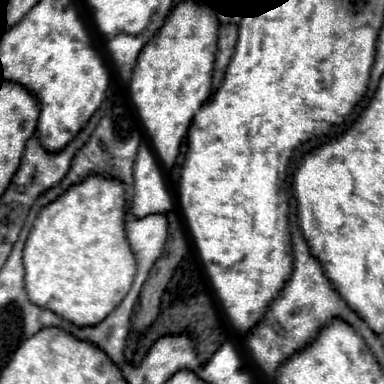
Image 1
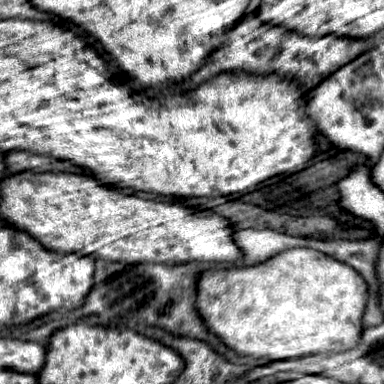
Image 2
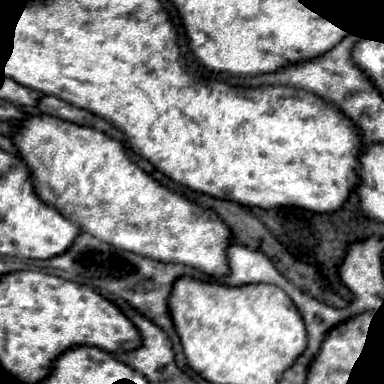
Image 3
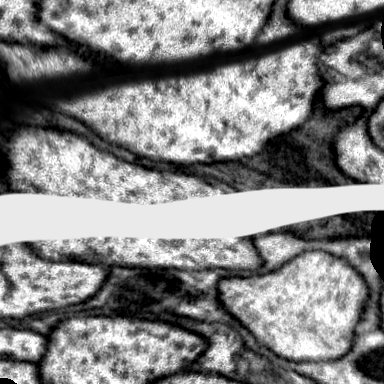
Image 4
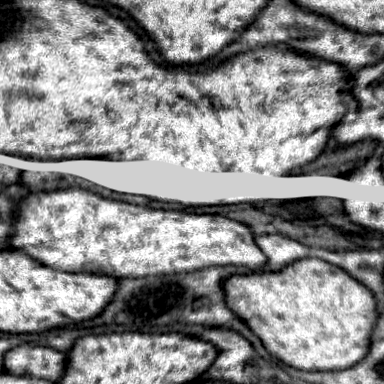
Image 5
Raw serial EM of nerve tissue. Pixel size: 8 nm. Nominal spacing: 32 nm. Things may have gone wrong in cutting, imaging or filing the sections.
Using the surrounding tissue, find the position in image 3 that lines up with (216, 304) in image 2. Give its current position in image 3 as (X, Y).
(182, 306)

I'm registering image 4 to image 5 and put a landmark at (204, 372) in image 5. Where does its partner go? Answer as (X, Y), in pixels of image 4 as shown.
(196, 362)

